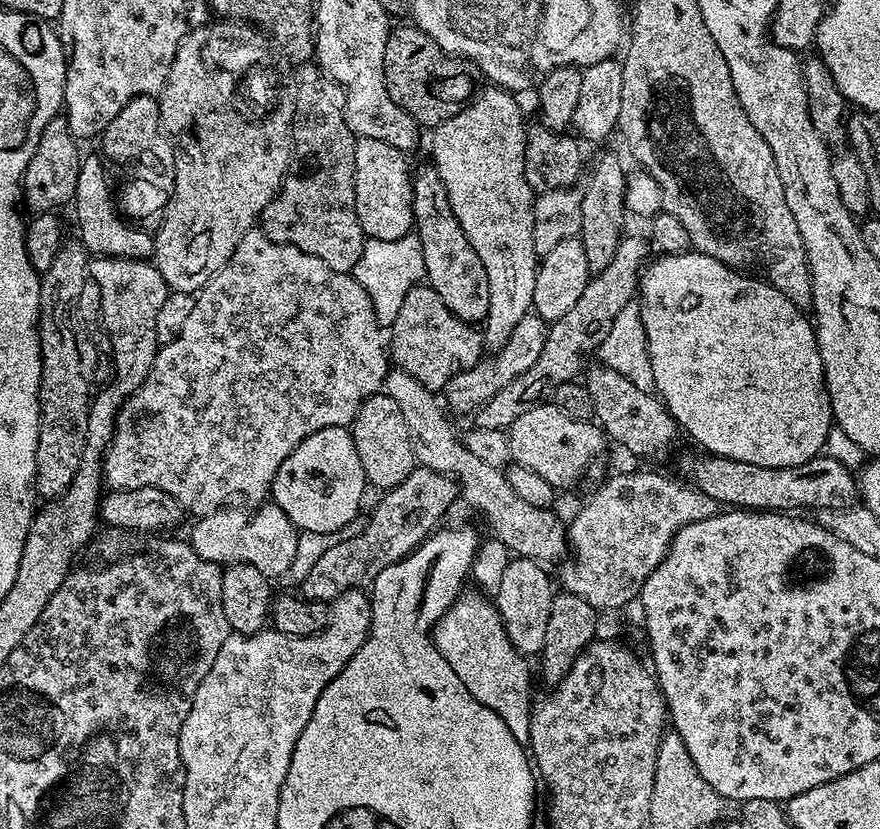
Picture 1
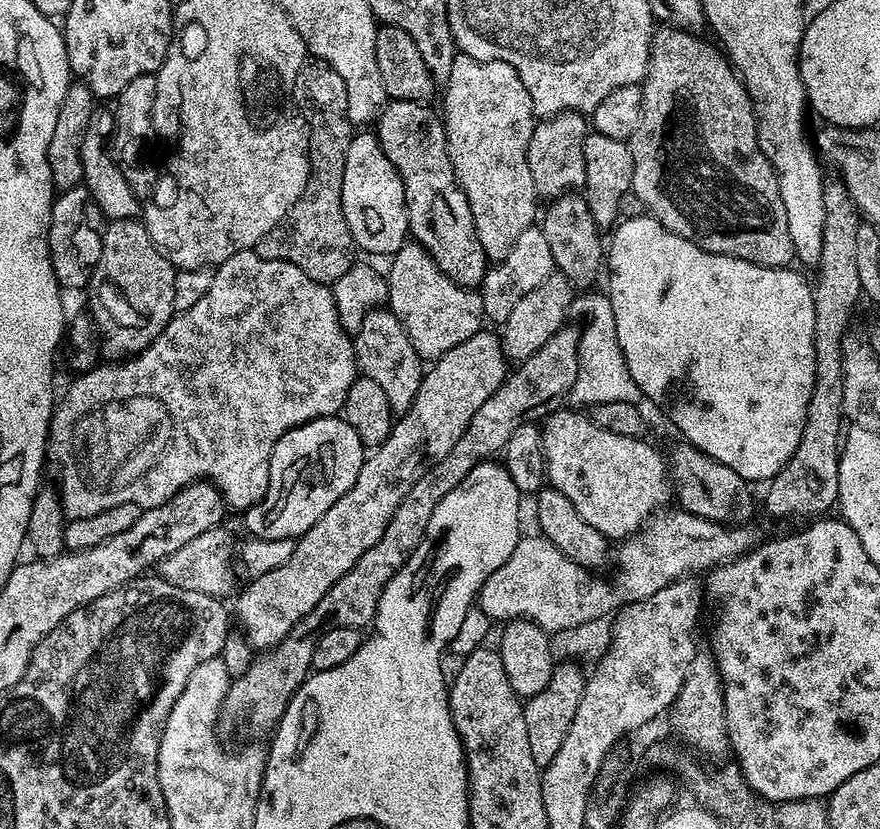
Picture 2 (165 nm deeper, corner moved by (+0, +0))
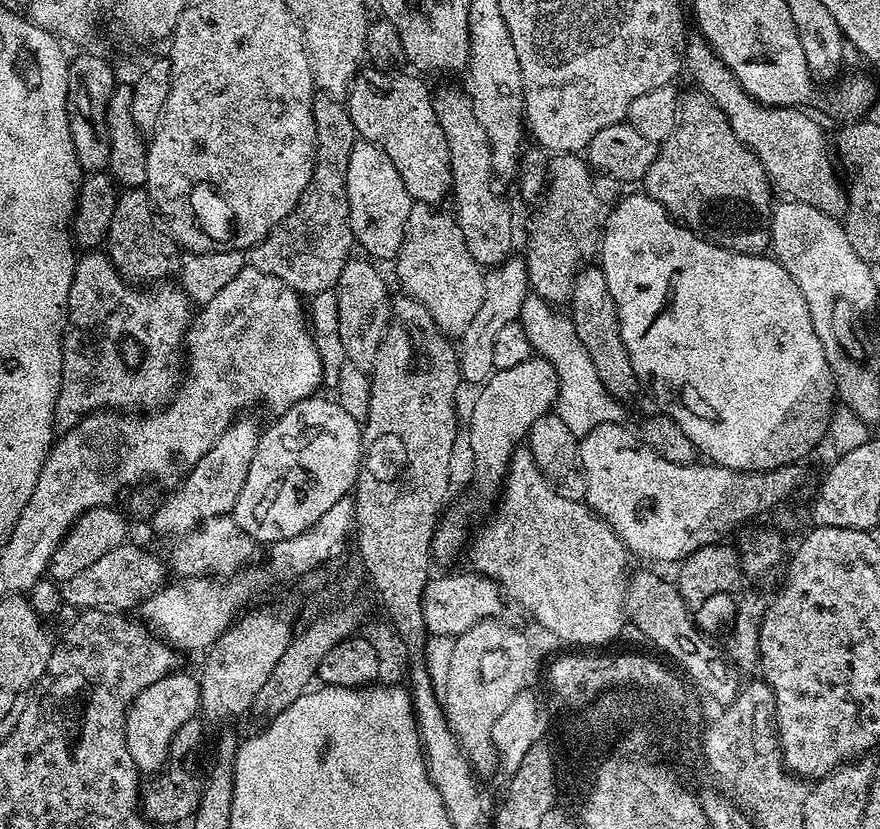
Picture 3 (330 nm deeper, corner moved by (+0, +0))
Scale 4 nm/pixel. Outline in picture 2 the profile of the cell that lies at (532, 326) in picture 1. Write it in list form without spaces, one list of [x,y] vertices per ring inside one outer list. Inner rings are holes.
[[[488,331],[475,332],[466,338],[466,342],[454,346],[454,350],[442,354],[434,361],[425,371],[410,410],[393,423],[386,442],[365,455],[362,470],[358,470],[358,478],[354,478],[354,486],[350,486],[350,490],[346,490],[346,494],[342,494],[342,498],[338,498],[338,502],[334,502],[334,506],[330,506],[330,510],[326,510],[326,514],[322,514],[322,518],[318,518],[318,522],[314,522],[314,526],[310,526],[310,530],[306,530],[306,534],[296,540],[290,558],[286,558],[282,566],[249,579],[244,593],[236,600],[236,612],[244,623],[243,631],[253,649],[267,650],[273,647],[299,620],[306,618],[306,614],[310,614],[310,610],[314,610],[314,606],[326,598],[330,586],[334,586],[334,582],[338,582],[338,578],[351,570],[354,562],[358,562],[358,558],[362,558],[362,554],[366,554],[366,550],[370,550],[370,546],[382,538],[382,530],[390,526],[390,518],[394,518],[394,510],[398,510],[402,498],[410,494],[410,486],[414,486],[414,482],[422,478],[426,470],[442,462],[450,450],[454,450],[454,442],[462,438],[478,406],[482,406],[482,402],[486,402],[486,398],[498,390],[510,372],[501,337]]]

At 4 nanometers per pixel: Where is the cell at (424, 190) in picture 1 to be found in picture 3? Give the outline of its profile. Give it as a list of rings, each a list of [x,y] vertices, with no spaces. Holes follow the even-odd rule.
[[[372,66],[365,67],[363,70],[356,73],[356,78],[355,78],[355,80],[353,80],[351,88],[348,89],[348,94],[346,97],[346,107],[348,109],[348,113],[350,114],[350,122],[354,122],[354,130],[356,131],[356,135],[357,135],[357,137],[359,137],[359,139],[369,140],[372,144],[376,144],[386,154],[386,158],[390,158],[390,162],[394,162],[394,170],[398,170],[398,174],[402,174],[402,182],[406,186],[406,190],[408,191],[408,195],[412,197],[412,199],[413,199],[413,201],[415,201],[415,203],[430,204],[433,206],[443,205],[443,203],[442,203],[443,200],[445,199],[447,201],[449,199],[450,193],[452,191],[452,171],[450,170],[450,150],[446,146],[446,134],[442,134],[442,126],[438,122],[438,114],[434,114],[434,106],[432,105],[433,93],[430,91],[430,88],[429,88],[429,92],[428,92],[427,86],[424,85],[423,82],[420,81],[419,78],[416,76],[396,76],[396,75],[400,75],[400,74],[393,74],[392,72],[381,72]]]

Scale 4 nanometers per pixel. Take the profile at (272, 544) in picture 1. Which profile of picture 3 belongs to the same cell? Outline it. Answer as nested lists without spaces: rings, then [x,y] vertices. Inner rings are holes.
[[[125,542],[110,550],[110,554],[98,558],[98,562],[86,566],[82,574],[74,574],[74,578],[63,581],[62,600],[75,610],[103,608],[124,614],[129,611],[127,608],[135,609],[143,600],[149,600],[165,584],[163,564],[150,553],[135,548],[132,542]]]

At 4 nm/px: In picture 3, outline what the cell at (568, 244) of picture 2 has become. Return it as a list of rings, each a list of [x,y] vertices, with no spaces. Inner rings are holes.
[[[585,266],[576,275],[576,285],[570,301],[570,319],[584,349],[590,354],[594,368],[598,370],[598,378],[606,386],[613,398],[621,402],[628,399],[638,389],[638,381],[634,374],[634,366],[630,366],[630,354],[626,354],[626,342],[622,342],[622,330],[618,322],[618,306],[614,302],[614,294],[610,294],[610,286],[606,282],[606,274],[598,266]]]

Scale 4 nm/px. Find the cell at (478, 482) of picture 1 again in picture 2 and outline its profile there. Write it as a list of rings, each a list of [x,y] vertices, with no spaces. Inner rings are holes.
[[[377,306],[362,318],[362,326],[354,333],[356,367],[365,376],[369,376],[386,393],[386,402],[390,402],[393,413],[403,414],[410,410],[418,394],[426,368],[420,355],[414,350],[402,322],[384,306]]]

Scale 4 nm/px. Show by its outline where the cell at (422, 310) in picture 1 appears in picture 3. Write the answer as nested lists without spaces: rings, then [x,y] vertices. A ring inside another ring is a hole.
[[[413,203],[406,218],[404,242],[394,257],[394,265],[396,264],[396,276],[404,287],[401,288],[403,295],[410,296],[422,306],[426,306],[426,310],[430,310],[430,318],[434,318],[434,322],[444,331],[445,336],[458,338],[466,330],[466,326],[474,322],[478,309],[482,306],[485,273],[481,265],[476,264],[474,258],[470,258],[455,215],[451,211],[440,211],[444,210],[430,204]]]

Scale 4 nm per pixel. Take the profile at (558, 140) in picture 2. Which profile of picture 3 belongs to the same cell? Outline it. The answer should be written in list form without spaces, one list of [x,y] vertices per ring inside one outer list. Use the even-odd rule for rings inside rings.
[[[556,154],[547,161],[547,189],[540,209],[528,220],[528,253],[522,256],[528,265],[528,281],[535,295],[550,306],[567,305],[572,299],[576,275],[597,255],[602,239],[602,205],[594,192],[594,172],[580,154]]]

